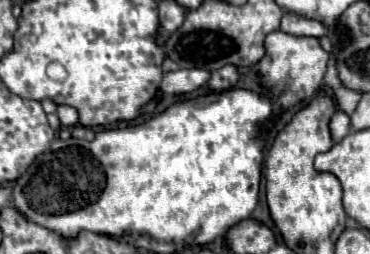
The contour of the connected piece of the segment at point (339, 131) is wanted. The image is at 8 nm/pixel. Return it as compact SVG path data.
M336 110L332 122L330 122L330 130L332 130L332 138L334 142L340 142L352 128L350 128L350 116L342 110Z

